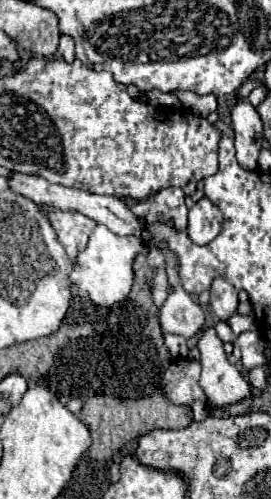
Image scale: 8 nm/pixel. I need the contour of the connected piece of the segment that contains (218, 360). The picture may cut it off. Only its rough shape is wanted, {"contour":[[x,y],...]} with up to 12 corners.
{"contour":[[214,327],[198,339],[200,387],[214,407],[250,397]]}

